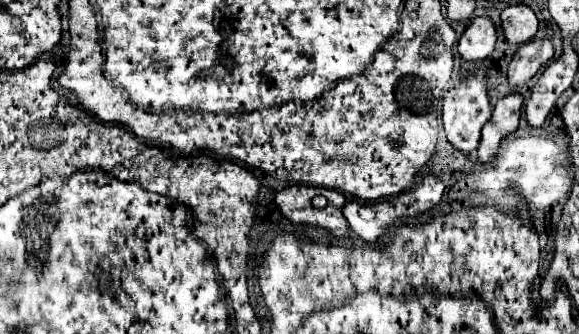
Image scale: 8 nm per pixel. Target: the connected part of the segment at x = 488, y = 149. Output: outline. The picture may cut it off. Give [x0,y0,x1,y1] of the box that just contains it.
[477,95,521,163]

